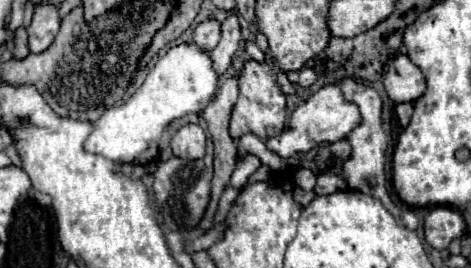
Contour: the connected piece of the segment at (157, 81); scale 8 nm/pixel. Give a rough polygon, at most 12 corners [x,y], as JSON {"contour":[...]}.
{"contour":[[196,44],[170,48],[86,152],[150,164],[164,128],[202,112],[218,74]]}

